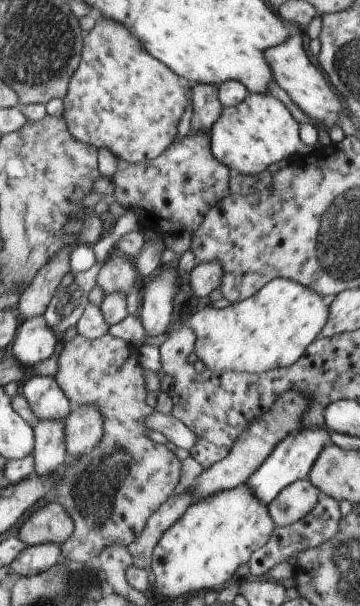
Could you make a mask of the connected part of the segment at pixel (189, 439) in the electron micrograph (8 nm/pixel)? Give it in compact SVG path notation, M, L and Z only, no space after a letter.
M154 411L146 417L146 427L149 430L158 431L162 433L168 441L182 447L182 449L192 449L199 437L187 425L184 425L174 413L162 413Z

